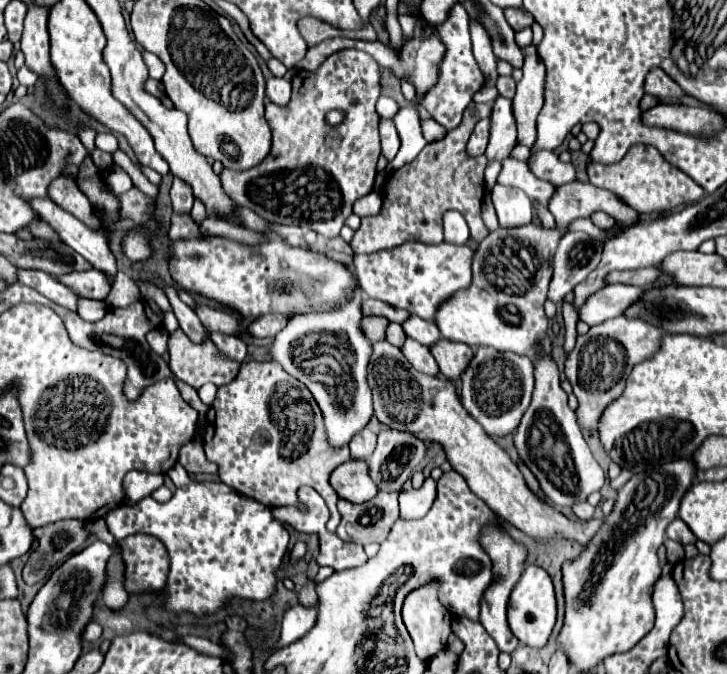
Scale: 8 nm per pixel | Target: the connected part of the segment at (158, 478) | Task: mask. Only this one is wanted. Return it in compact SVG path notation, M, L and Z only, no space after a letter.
M130 471L124 479L124 489L126 489L126 503L136 503L146 495L152 495L154 489L158 489L164 483L162 475L152 475L144 471Z

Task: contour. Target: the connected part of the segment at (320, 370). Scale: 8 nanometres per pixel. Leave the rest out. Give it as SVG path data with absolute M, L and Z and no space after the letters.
M357 285L352 303L322 315L292 317L270 347L272 359L292 377L302 381L314 395L324 417L328 443L336 449L348 445L372 417L372 391L366 383L372 343L360 333L361 303L362 291Z

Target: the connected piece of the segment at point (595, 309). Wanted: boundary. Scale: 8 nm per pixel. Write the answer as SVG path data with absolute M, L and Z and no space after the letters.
M608 285L584 301L582 309L578 311L578 319L588 325L596 325L606 319L620 317L628 305L640 299L642 293L644 289L632 285Z

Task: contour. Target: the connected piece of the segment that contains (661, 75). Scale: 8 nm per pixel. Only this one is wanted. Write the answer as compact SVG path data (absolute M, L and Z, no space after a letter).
M654 69L646 79L646 93L660 97L664 103L678 103L678 97L684 95L680 87L662 71Z

